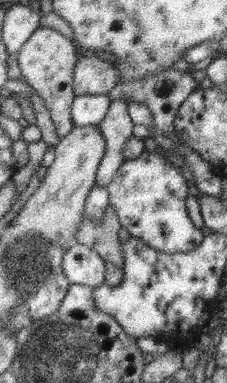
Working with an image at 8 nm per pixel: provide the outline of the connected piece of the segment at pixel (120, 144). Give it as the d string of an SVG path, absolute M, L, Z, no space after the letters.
M124 98L112 100L107 115L98 125L98 130L102 132L102 137L106 140L106 150L104 157L100 160L94 183L100 187L106 187L112 181L125 161L124 145L130 137L133 137L135 126L128 114L130 102L131 99Z

